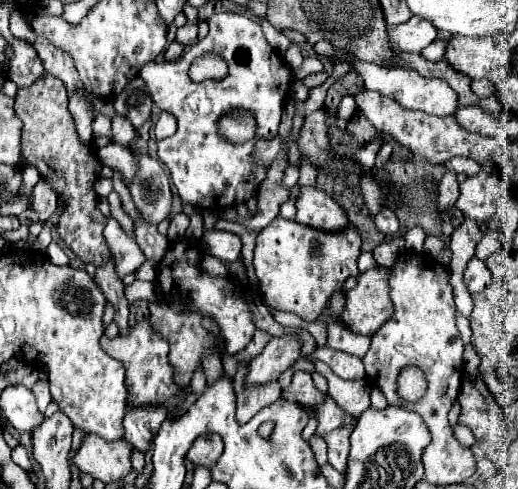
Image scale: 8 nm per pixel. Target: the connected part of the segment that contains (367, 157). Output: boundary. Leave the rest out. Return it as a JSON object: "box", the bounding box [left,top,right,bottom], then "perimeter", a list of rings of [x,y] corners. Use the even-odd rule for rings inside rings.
{"box":[352,141,382,171],"perimeter":[[[374,141],[374,143],[366,145],[362,151],[358,151],[356,155],[352,155],[352,159],[356,159],[360,163],[360,167],[366,169],[366,171],[374,169],[374,159],[376,159],[376,153],[380,151],[380,147],[382,147],[382,143]]]}

